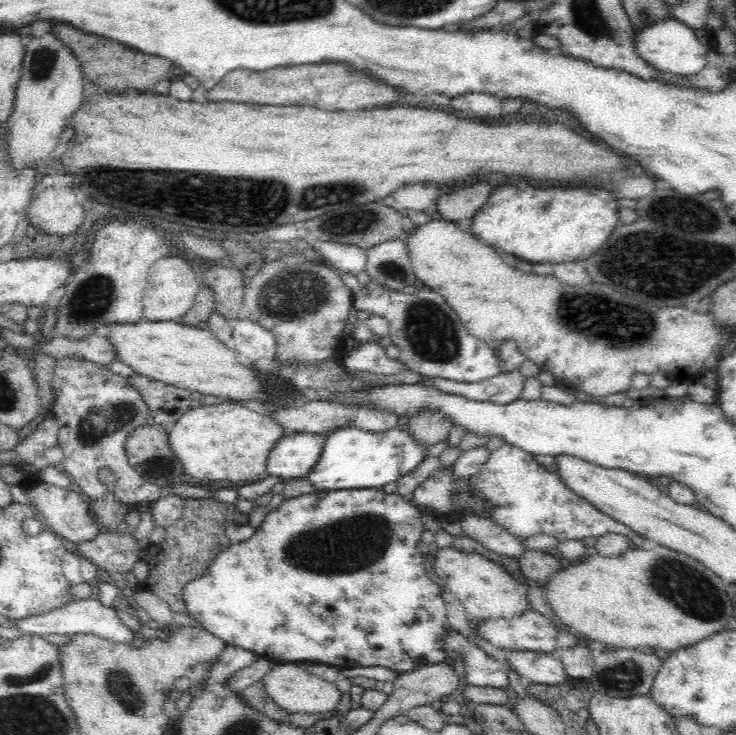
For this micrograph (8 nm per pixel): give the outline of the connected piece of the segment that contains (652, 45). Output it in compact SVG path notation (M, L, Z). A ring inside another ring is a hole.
M678 19L661 20L641 28L641 31L635 34L634 42L638 54L648 64L664 72L690 76L700 72L707 63L708 48L701 44L693 28L686 26Z

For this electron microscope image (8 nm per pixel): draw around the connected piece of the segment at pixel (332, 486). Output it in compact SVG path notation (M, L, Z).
M348 426L338 428L330 436L326 434L322 452L314 468L303 478L314 486L315 491L337 491L353 489L381 489L385 484L397 482L426 457L426 445L420 445L400 428L388 432L367 432Z

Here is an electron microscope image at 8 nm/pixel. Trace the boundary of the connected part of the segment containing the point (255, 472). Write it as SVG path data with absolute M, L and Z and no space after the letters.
M236 402L192 408L180 416L168 432L168 445L180 459L185 474L198 480L252 482L266 468L272 446L284 435L283 429L265 413L252 412Z

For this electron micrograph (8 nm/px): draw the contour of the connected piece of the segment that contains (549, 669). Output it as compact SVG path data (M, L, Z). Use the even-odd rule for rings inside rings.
M512 651L507 664L512 676L527 676L536 684L562 684L569 678L558 653Z

